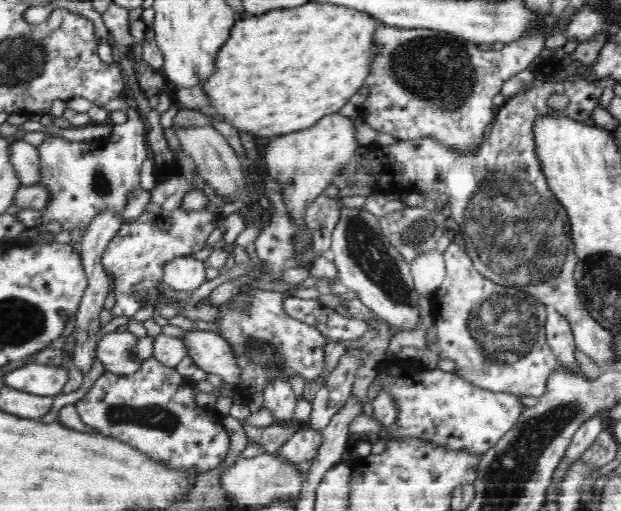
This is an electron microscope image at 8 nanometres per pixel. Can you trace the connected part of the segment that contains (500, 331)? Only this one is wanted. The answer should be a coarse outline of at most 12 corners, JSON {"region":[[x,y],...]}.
{"region":[[454,242],[430,297],[436,341],[473,387],[544,395],[565,372],[546,305]]}

